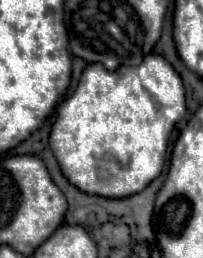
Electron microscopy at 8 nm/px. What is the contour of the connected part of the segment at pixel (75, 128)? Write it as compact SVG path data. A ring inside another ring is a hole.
M148 54L144 56L140 66L118 68L116 72L108 72L102 64L90 64L82 72L82 78L74 94L58 108L58 120L50 134L50 148L54 150L54 156L60 162L62 172L70 178L74 186L78 186L88 194L106 198L124 198L142 192L154 178L160 176L164 168L168 138L174 126L184 118L184 114L186 114L186 100L182 80L164 56ZM100 166L114 172L112 182L102 182L110 180L110 172L100 170L102 176L100 178L98 176Z

